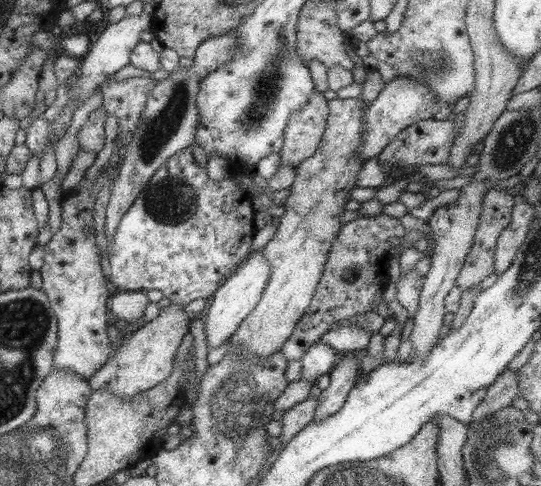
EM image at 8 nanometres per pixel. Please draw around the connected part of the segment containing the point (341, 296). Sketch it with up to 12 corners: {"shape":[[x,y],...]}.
{"shape":[[357,217],[331,241],[309,306],[282,344],[300,360],[331,323],[383,299],[395,228]]}

